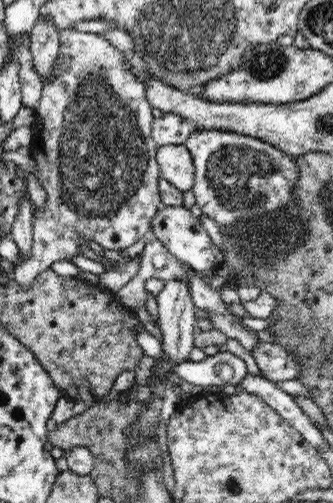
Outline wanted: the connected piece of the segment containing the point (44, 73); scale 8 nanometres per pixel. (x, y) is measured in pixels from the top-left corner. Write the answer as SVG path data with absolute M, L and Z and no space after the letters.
M39 17L29 33L33 68L39 74L40 80L47 78L54 69L61 45L59 32L50 17Z

